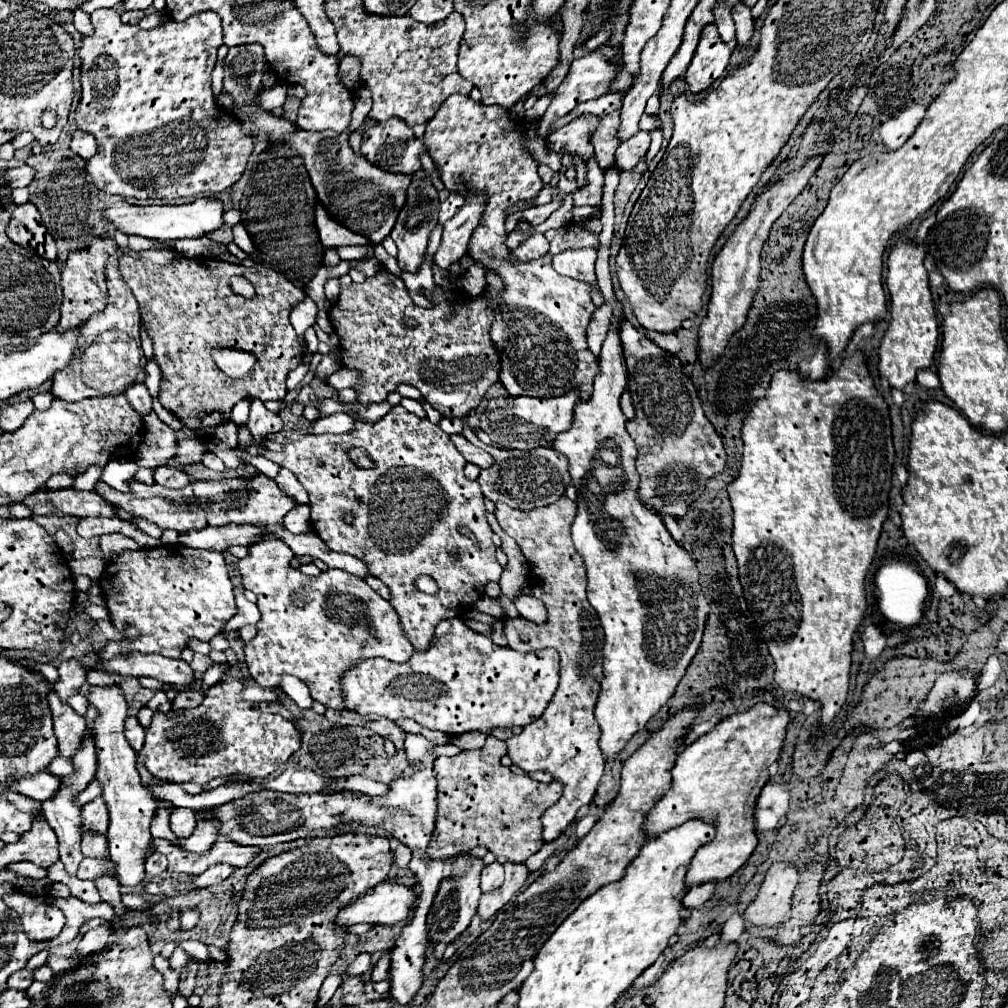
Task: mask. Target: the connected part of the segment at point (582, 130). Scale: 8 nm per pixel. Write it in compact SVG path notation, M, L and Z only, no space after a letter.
M580 115L572 119L568 125L556 129L548 137L548 149L556 153L570 153L570 155L578 153L582 155L582 159L590 159L594 155L590 137L598 125L600 125L598 115Z

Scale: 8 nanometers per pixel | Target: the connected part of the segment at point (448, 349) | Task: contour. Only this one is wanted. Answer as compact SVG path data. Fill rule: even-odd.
M382 265L374 277L342 289L338 295L338 305L334 303L334 307L330 309L330 317L334 331L340 337L340 345L348 353L344 365L358 369L364 377L364 385L356 389L360 403L380 403L390 391L394 391L398 383L410 383L422 393L424 401L430 403L444 417L466 417L480 403L488 387L498 381L500 375L500 351L490 339L490 327L494 319L494 309L490 307L490 301L500 297L500 293L504 291L502 287L502 279L492 269L486 269L486 291L482 295L468 299L468 295L462 291L448 291L436 285L434 289L424 291L424 295L430 297L430 301L434 303L432 307L424 309L414 307L410 291L404 285L402 277L392 275ZM406 317L412 317L416 321L416 327L408 327L404 323Z

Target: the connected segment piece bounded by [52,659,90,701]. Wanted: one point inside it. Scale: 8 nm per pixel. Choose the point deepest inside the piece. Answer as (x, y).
(71, 673)

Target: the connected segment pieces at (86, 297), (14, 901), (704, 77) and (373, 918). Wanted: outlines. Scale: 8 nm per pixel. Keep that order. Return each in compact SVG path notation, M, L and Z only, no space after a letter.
M94 237L90 247L72 251L68 255L68 261L62 267L62 307L60 307L60 323L58 331L66 331L66 327L78 327L82 325L92 313L98 313L108 303L108 289L106 286L106 261L116 253L116 241L113 238Z
M22 891L6 895L6 905L20 915L22 927L32 941L48 941L56 937L64 925L64 915L44 901L26 897Z
M706 25L700 35L700 43L694 51L694 57L686 69L686 83L692 93L700 93L708 89L726 69L730 59L730 51L718 35L718 29Z
M384 881L372 887L366 895L344 907L336 921L338 925L356 925L356 923L370 923L370 925L394 925L404 921L410 915L410 909L416 901L416 893L410 887Z

